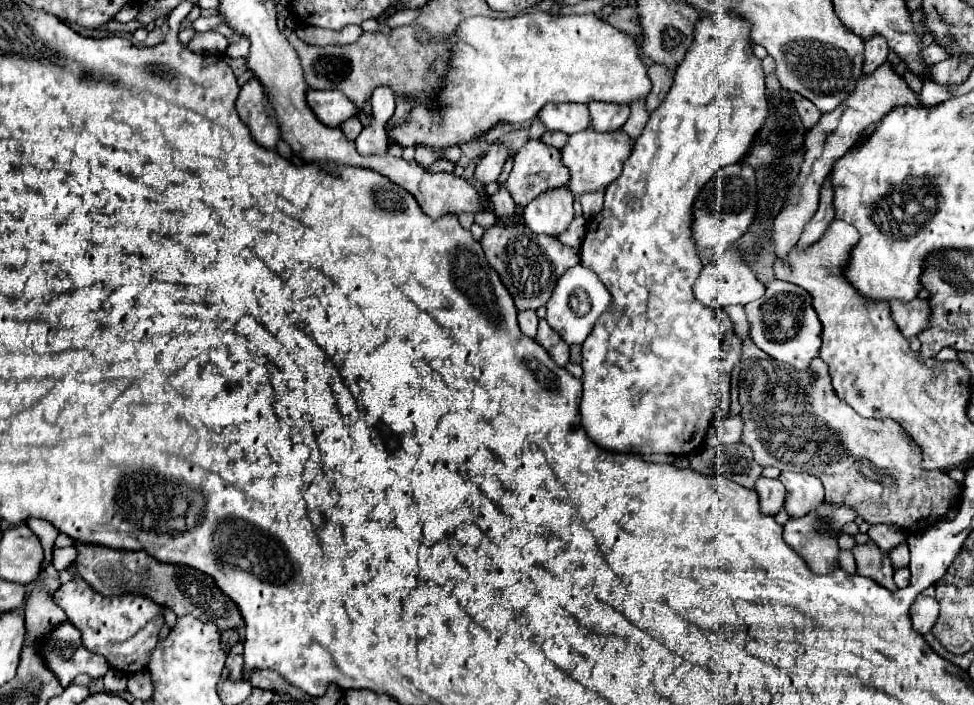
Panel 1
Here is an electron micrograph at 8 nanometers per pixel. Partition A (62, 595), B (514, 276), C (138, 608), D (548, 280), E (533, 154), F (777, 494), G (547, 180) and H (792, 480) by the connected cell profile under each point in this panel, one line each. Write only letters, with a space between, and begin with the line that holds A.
A C
B D
E G
F
H

